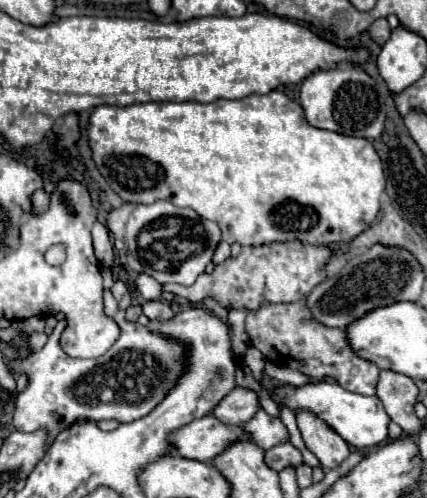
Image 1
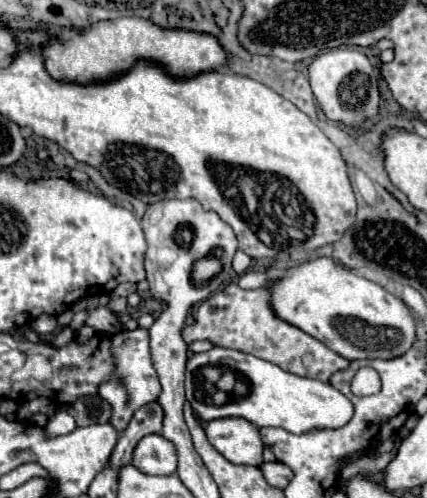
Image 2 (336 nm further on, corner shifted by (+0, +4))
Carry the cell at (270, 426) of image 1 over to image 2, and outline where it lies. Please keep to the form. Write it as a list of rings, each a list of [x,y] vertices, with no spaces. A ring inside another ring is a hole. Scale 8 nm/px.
[[[213,419],[205,425],[209,443],[231,463],[261,465],[263,441],[259,427],[247,419]]]

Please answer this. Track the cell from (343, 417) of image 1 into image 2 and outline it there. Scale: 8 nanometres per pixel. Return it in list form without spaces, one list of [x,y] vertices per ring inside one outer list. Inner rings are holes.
[[[225,347],[195,353],[193,359],[187,361],[185,397],[203,421],[243,417],[257,427],[283,427],[289,433],[339,429],[345,427],[353,415],[353,403],[331,387],[331,383],[287,373],[275,363]]]

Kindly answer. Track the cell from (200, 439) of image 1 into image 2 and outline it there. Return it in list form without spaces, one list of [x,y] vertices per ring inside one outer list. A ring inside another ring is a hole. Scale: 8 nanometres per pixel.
[[[157,433],[145,435],[135,447],[131,463],[149,475],[171,475],[177,471],[175,445]]]

